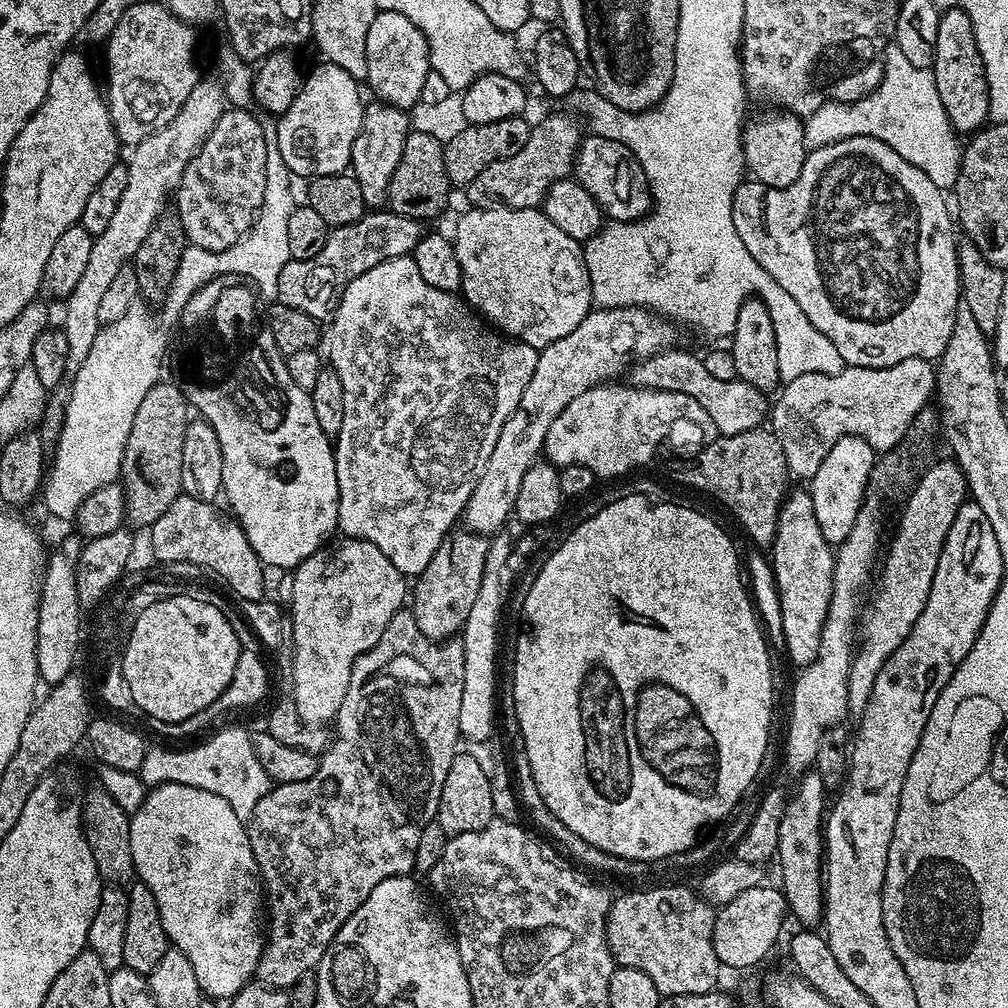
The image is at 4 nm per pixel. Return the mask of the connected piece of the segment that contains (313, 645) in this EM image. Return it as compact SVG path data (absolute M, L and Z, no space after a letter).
M344 536L343 538L333 538L329 540L324 547L318 549L314 554L310 554L310 558L303 560L291 573L291 576L292 621L290 620L290 627L292 629L292 639L290 644L291 647L296 647L292 652L292 669L290 669L290 675L292 677L292 697L296 703L298 718L302 718L302 722L315 724L317 726L328 726L335 721L338 710L342 706L342 698L346 698L346 690L350 686L350 674L354 670L354 662L358 662L358 658L362 654L366 654L377 644L382 638L382 634L386 630L390 618L394 618L394 614L405 607L406 601L410 596L410 584L398 570L398 566L394 566L394 562L390 562L390 558L386 558L386 554L382 554L382 550L378 550L378 546L374 546L374 542L366 542L353 536Z

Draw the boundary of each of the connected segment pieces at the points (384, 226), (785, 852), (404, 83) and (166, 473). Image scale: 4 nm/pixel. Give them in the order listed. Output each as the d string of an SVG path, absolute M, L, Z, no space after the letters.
M372 210L369 211L358 222L350 222L341 228L332 228L326 238L326 246L322 246L322 251L314 254L314 258L305 260L288 260L286 266L282 266L282 274L278 274L278 290L276 300L286 306L294 306L294 310L302 310L302 314L310 314L318 322L331 321L336 315L336 307L340 305L342 294L354 278L374 270L382 262L390 258L399 256L411 256L412 251L418 246L420 239L426 235L426 228L423 223L414 218L400 216L391 210Z
M809 770L799 777L800 785L796 793L791 793L790 799L785 803L782 814L782 826L778 826L778 850L776 856L780 860L780 880L784 883L784 900L792 911L792 916L797 920L797 925L812 930L816 923L823 921L826 916L826 841L822 829L826 824L826 804L824 808L824 778L819 772Z
M377 11L374 22L370 22L370 34L366 34L366 84L372 87L376 95L373 97L385 104L412 110L420 104L422 85L429 70L428 43L422 30L418 30L406 14Z
M167 382L158 383L150 390L150 394L146 394L146 398L142 398L142 403L138 406L138 414L134 414L134 426L130 426L130 438L126 438L126 450L120 463L120 475L125 492L125 514L129 525L137 524L138 527L144 528L144 530L151 529L152 524L158 522L158 518L162 518L162 514L166 514L166 510L170 510L170 506L182 495L182 444L185 441L186 428L190 421L190 414L188 412L190 413L188 397L181 385L179 388L176 384L167 384Z

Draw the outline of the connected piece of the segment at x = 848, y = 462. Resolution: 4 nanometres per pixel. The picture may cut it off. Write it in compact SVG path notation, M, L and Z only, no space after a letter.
M843 436L830 446L830 454L822 458L818 474L810 481L810 491L814 502L814 514L818 517L818 526L822 529L822 538L833 546L839 546L854 526L858 510L868 491L868 481L872 478L874 453L865 440L857 436Z

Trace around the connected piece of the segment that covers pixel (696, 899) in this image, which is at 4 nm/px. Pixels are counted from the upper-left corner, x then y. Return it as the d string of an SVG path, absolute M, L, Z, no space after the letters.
M680 884L617 895L606 922L612 959L621 968L642 970L658 986L661 997L711 992L722 973L718 954L714 954L716 914L717 909L699 891L691 892Z

